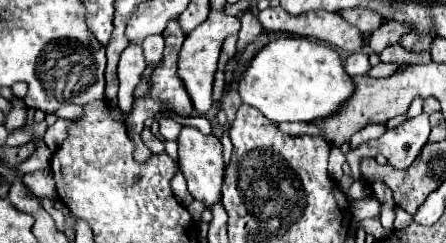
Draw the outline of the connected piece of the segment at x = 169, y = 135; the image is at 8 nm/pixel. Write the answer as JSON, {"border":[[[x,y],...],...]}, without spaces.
{"border":[[[164,117],[160,129],[162,129],[162,137],[166,141],[178,141],[178,133],[182,131],[182,125],[176,123],[172,117]]]}

